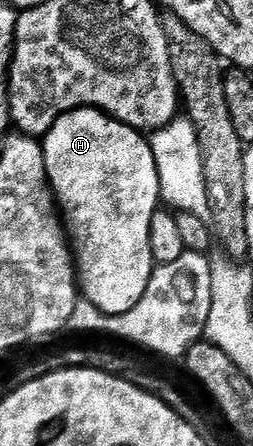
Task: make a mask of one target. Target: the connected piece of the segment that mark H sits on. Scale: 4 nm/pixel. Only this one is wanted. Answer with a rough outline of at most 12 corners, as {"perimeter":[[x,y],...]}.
{"perimeter":[[100,108],[41,143],[82,295],[133,310],[157,267],[150,139]]}

